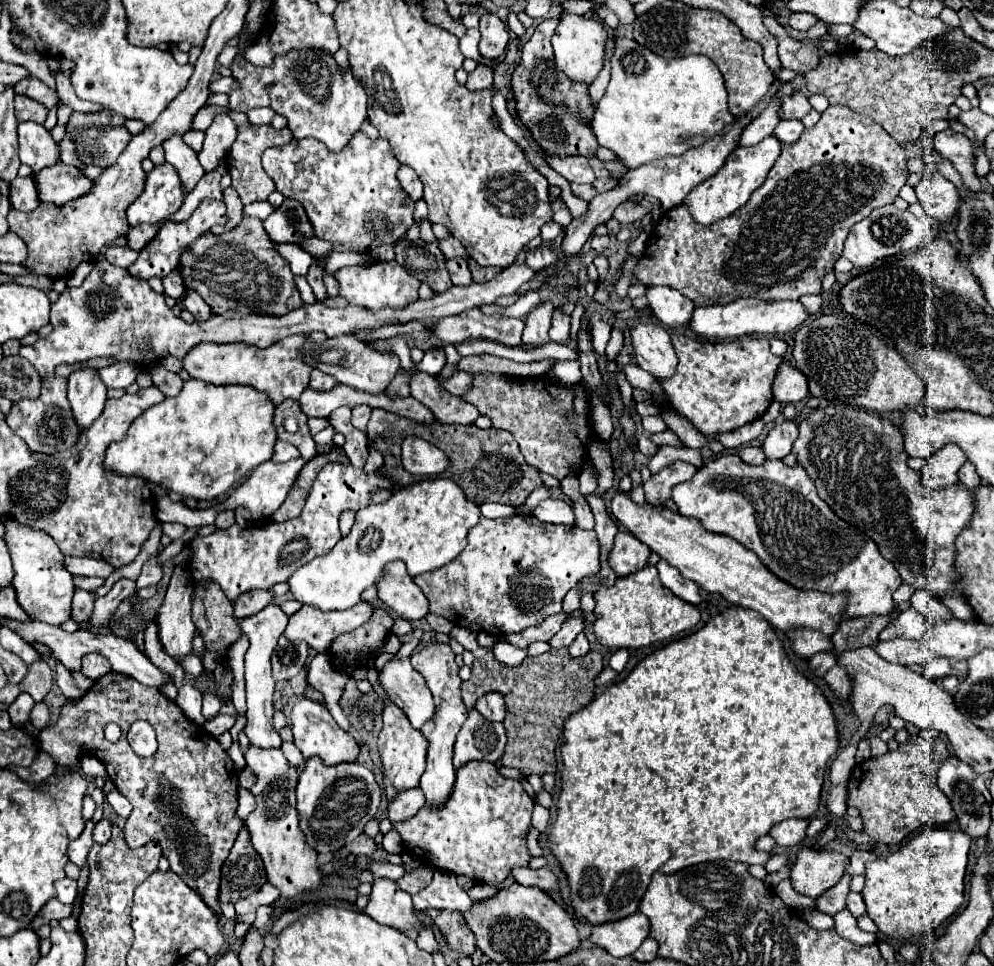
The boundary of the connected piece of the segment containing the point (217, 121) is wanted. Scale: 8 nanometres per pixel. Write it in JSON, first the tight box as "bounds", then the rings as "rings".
{"bounds":[199,113,237,171],"rings":[[[219,113],[213,117],[213,123],[205,131],[205,143],[203,151],[199,153],[199,163],[205,171],[217,169],[219,161],[225,159],[225,151],[229,145],[233,145],[233,139],[237,135],[235,123],[229,119],[227,113]]]}

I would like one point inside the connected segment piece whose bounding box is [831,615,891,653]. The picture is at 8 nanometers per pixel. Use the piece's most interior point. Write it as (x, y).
(854, 632)

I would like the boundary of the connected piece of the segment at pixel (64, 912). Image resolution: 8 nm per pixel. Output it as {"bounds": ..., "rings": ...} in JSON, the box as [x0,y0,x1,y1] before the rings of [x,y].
{"bounds":[39,899,71,923],"rings":[[[51,899],[51,901],[47,901],[47,903],[43,905],[43,909],[39,911],[39,915],[43,917],[45,923],[49,923],[49,921],[53,921],[53,919],[61,921],[61,919],[65,919],[65,917],[71,915],[71,905],[63,905],[63,903],[59,903],[57,899]]]}

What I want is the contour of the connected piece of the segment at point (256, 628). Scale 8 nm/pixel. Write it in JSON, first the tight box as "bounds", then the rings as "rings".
{"bounds":[239,605,287,747],"rings":[[[267,605],[259,613],[239,619],[241,631],[249,637],[249,649],[245,653],[245,681],[247,681],[247,725],[245,733],[249,741],[257,747],[281,747],[281,737],[273,727],[273,689],[275,681],[271,677],[271,653],[277,645],[279,635],[287,627],[287,615],[277,605]]]}

